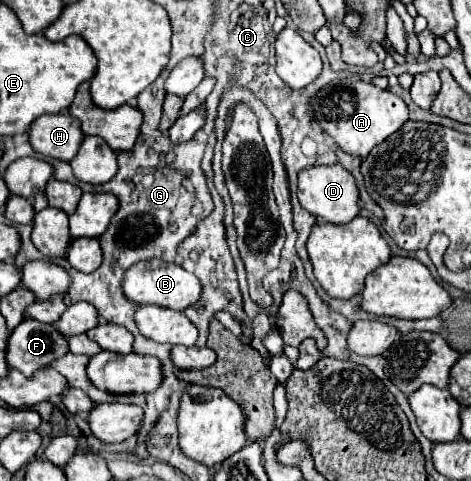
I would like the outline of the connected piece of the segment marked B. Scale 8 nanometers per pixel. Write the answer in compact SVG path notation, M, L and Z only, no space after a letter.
M150 259L148 263L146 261L134 263L124 273L122 289L124 289L126 299L130 299L134 303L140 303L140 305L152 303L152 305L158 305L158 307L174 309L174 311L182 311L182 309L194 305L200 297L200 281L192 273L184 271L180 265L166 263L162 259Z

